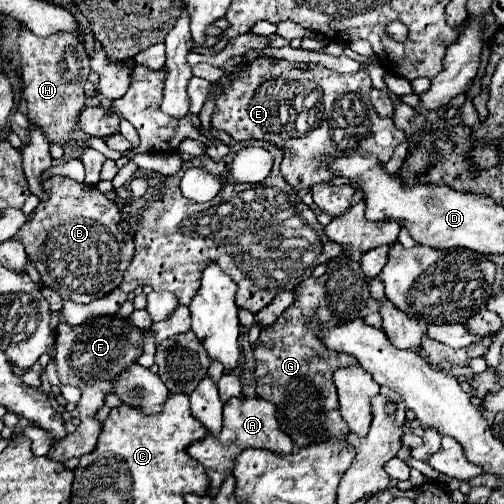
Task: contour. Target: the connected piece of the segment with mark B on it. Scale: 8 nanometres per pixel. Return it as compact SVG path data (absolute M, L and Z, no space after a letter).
M51 176L49 180L45 180L45 188L51 194L49 200L39 204L35 214L23 224L15 238L25 246L45 286L57 290L63 300L89 304L95 298L109 294L123 282L123 274L127 272L127 266L133 258L133 236L125 236L123 232L119 232L117 224L121 220L121 212L117 204L95 188L83 188L83 184L65 176Z

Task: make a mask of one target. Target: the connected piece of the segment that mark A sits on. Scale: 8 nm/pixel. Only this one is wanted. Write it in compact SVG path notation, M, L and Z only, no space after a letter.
M243 398L243 400L233 400L231 404L225 404L223 430L219 438L213 438L211 434L207 434L203 440L191 444L187 448L187 454L205 466L207 476L211 480L209 494L217 496L223 480L233 472L235 458L247 448L265 448L279 456L287 456L293 452L291 438L279 430L279 424L275 420L275 406L267 404L263 398Z

